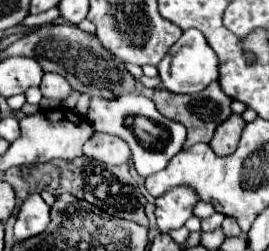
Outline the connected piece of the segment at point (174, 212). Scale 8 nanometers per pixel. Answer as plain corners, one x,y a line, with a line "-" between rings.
179,185
169,189
165,195
157,197
157,227
159,233
169,233
181,229
185,221
193,215
193,207
199,201
199,195
189,185

